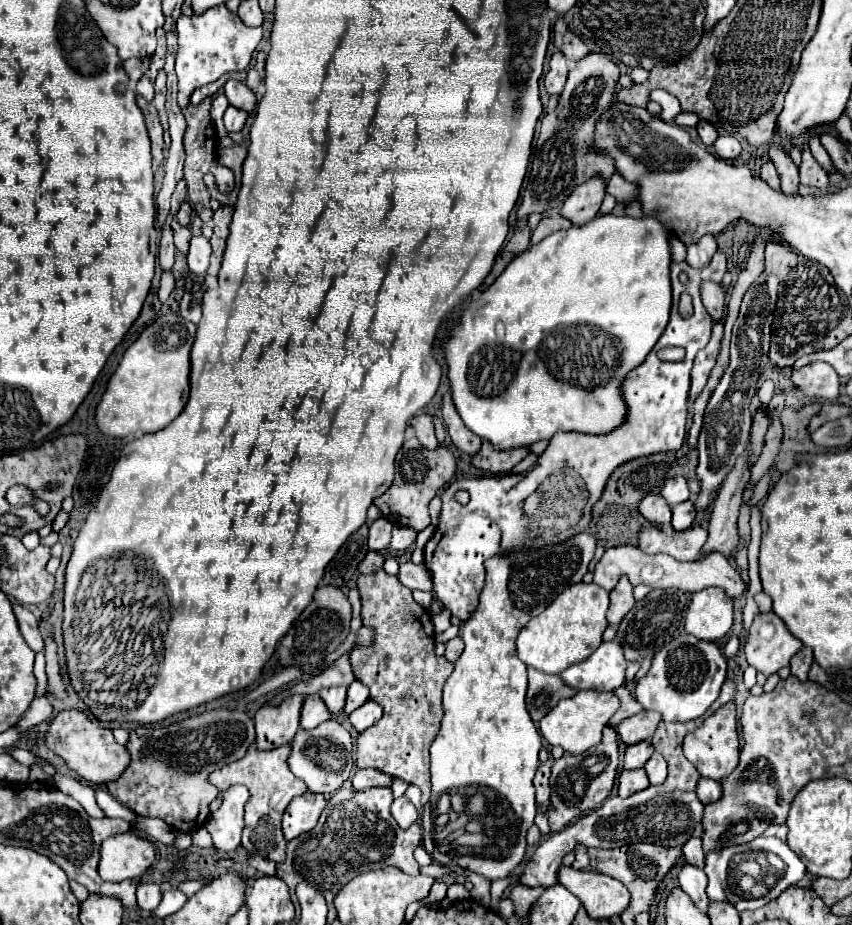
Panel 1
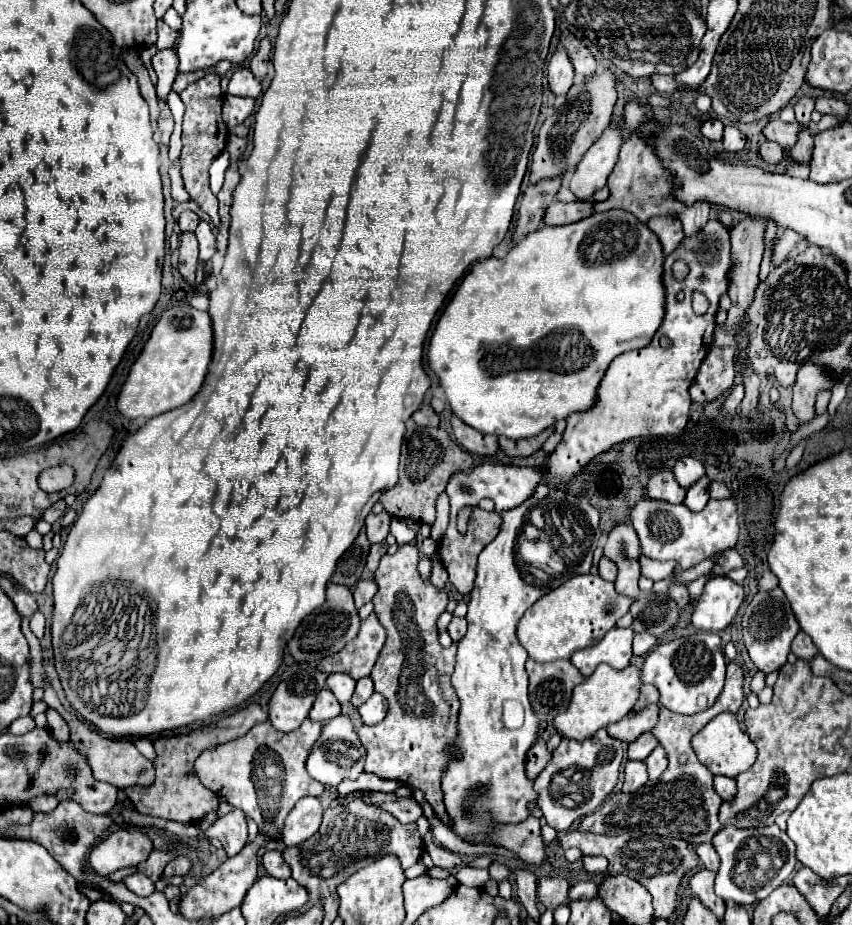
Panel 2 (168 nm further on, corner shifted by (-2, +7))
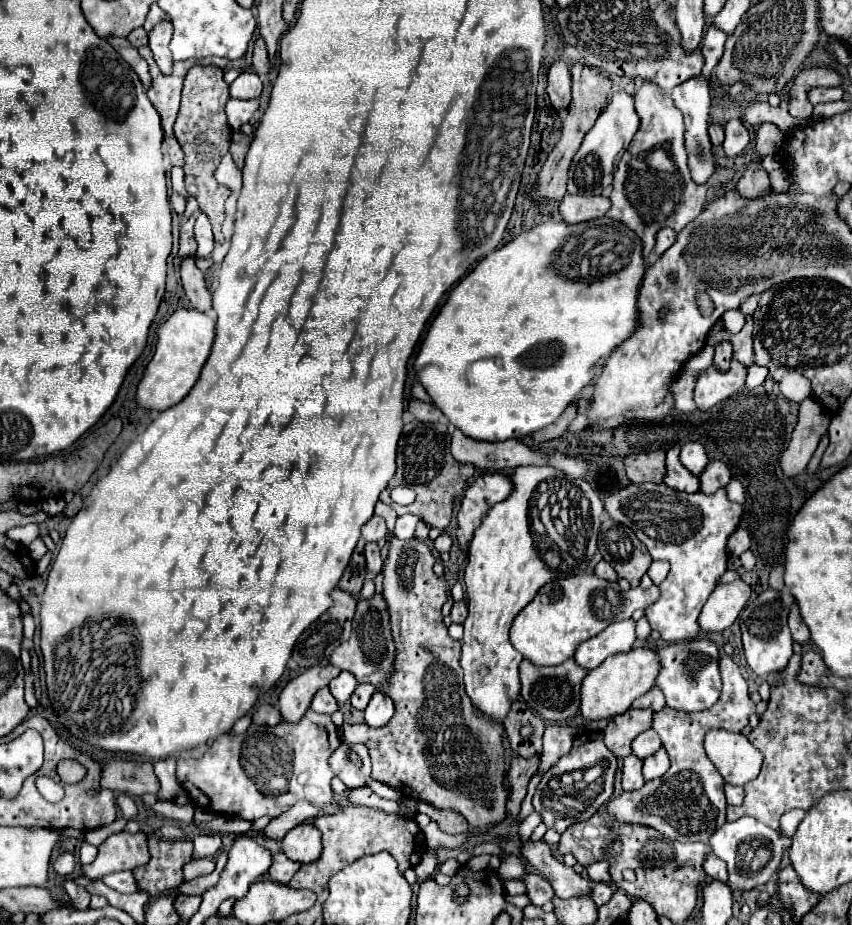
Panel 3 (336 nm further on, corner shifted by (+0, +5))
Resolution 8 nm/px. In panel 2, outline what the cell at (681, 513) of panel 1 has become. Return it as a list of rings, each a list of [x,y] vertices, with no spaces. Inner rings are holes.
[[[703,476],[697,484],[693,484],[689,490],[687,490],[687,498],[683,504],[687,504],[693,512],[699,512],[705,508],[707,500],[709,500],[709,478]]]

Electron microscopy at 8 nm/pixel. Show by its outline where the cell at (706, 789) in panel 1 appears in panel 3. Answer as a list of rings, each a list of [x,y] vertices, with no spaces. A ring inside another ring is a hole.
[[[725,784],[725,796],[727,796],[727,804],[741,804],[743,802],[743,788],[739,786],[731,786],[731,784]]]

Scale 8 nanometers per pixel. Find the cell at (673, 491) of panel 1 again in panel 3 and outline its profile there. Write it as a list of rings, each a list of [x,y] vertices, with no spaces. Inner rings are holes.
[[[687,442],[687,444],[681,448],[681,462],[683,462],[683,466],[685,466],[691,474],[699,476],[699,474],[705,470],[705,466],[709,464],[703,444],[699,444],[699,442]]]

